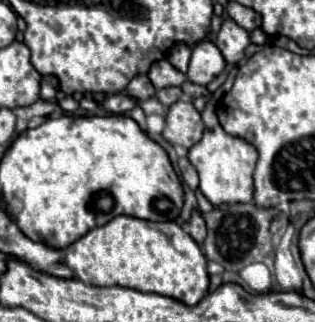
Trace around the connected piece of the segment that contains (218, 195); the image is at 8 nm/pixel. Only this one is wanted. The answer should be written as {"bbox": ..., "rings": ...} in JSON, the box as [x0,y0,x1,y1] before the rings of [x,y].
{"bbox":[187,103,257,205],"rings":[[[213,103],[205,107],[205,111],[203,111],[203,123],[205,123],[203,137],[197,145],[193,145],[187,151],[187,157],[189,157],[191,165],[197,169],[199,179],[201,179],[199,191],[213,205],[249,203],[253,199],[253,171],[255,171],[255,163],[257,163],[257,151],[247,141],[225,133],[213,111],[215,111]]]}

